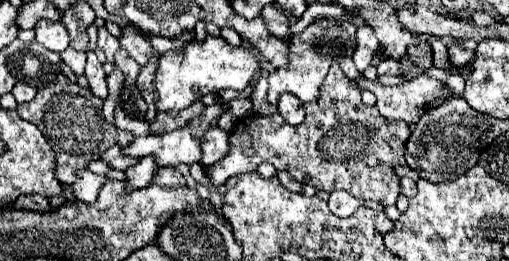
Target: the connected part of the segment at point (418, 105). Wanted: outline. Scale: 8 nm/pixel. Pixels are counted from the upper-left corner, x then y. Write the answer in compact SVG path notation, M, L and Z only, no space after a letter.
M423 74L399 86L383 86L379 80L367 80L359 76L351 80L359 90L371 90L377 96L377 108L385 118L403 120L415 124L421 116L435 106L435 92L439 90L439 80Z

